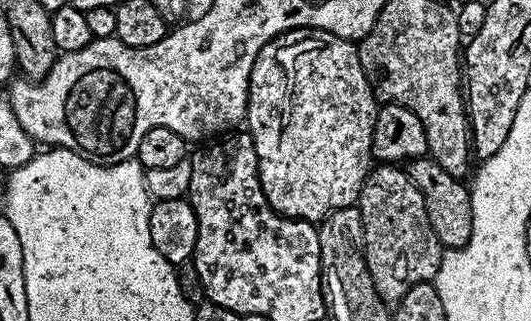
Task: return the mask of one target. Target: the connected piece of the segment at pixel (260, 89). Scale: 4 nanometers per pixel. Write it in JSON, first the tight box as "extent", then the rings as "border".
{"extent":[245,29,379,224],"border":[[[304,29],[289,30],[269,41],[251,68],[249,107],[245,116],[247,133],[253,138],[259,122],[265,122],[265,114],[277,116],[279,126],[291,126],[291,132],[277,134],[277,146],[267,150],[275,154],[275,160],[281,160],[283,166],[257,164],[261,190],[271,208],[287,218],[300,218],[317,224],[332,210],[354,205],[360,199],[361,186],[371,169],[371,140],[378,109],[379,99],[373,95],[357,55],[357,46],[350,39],[340,38],[326,30]]]}

